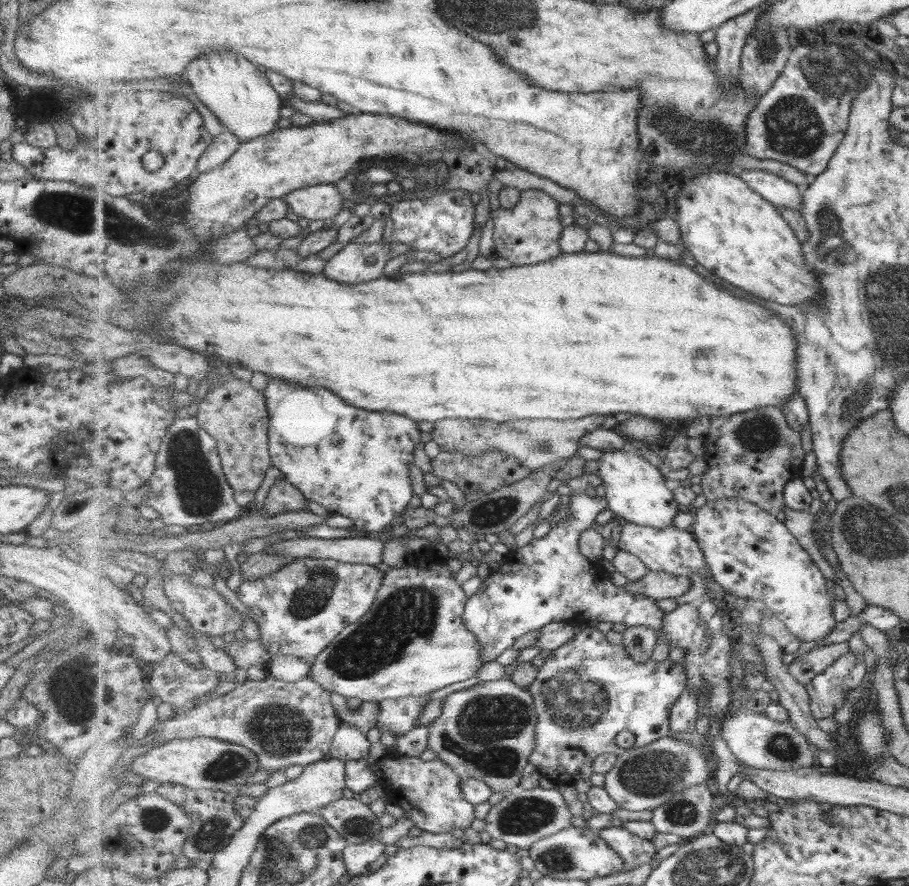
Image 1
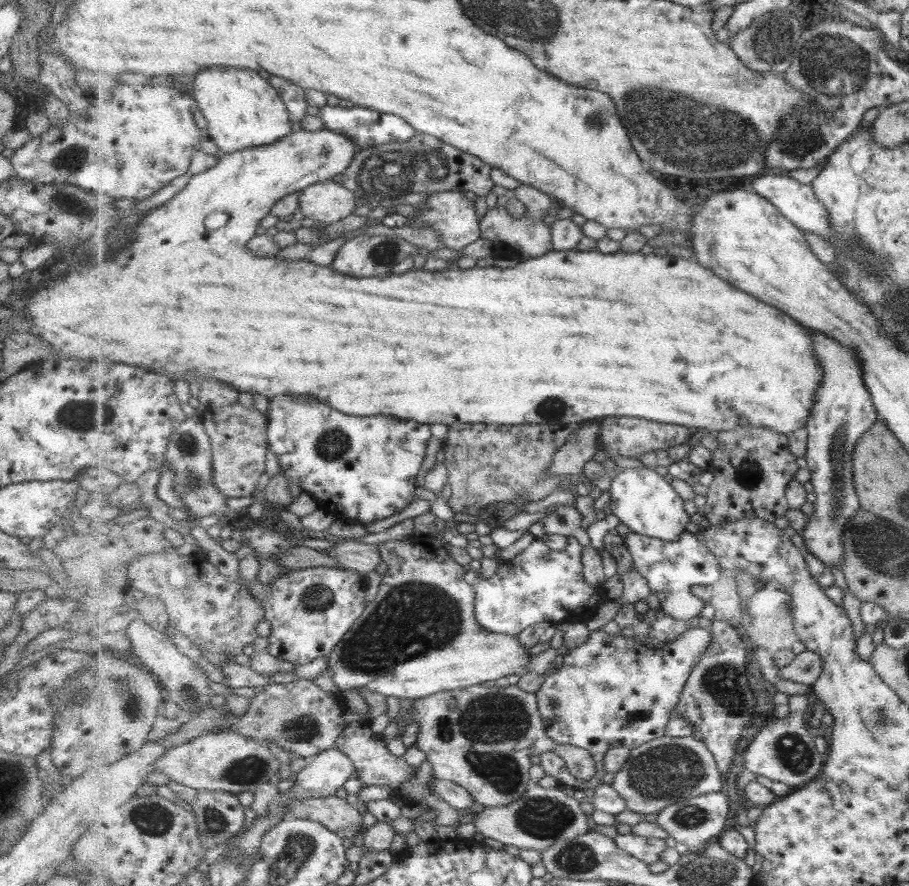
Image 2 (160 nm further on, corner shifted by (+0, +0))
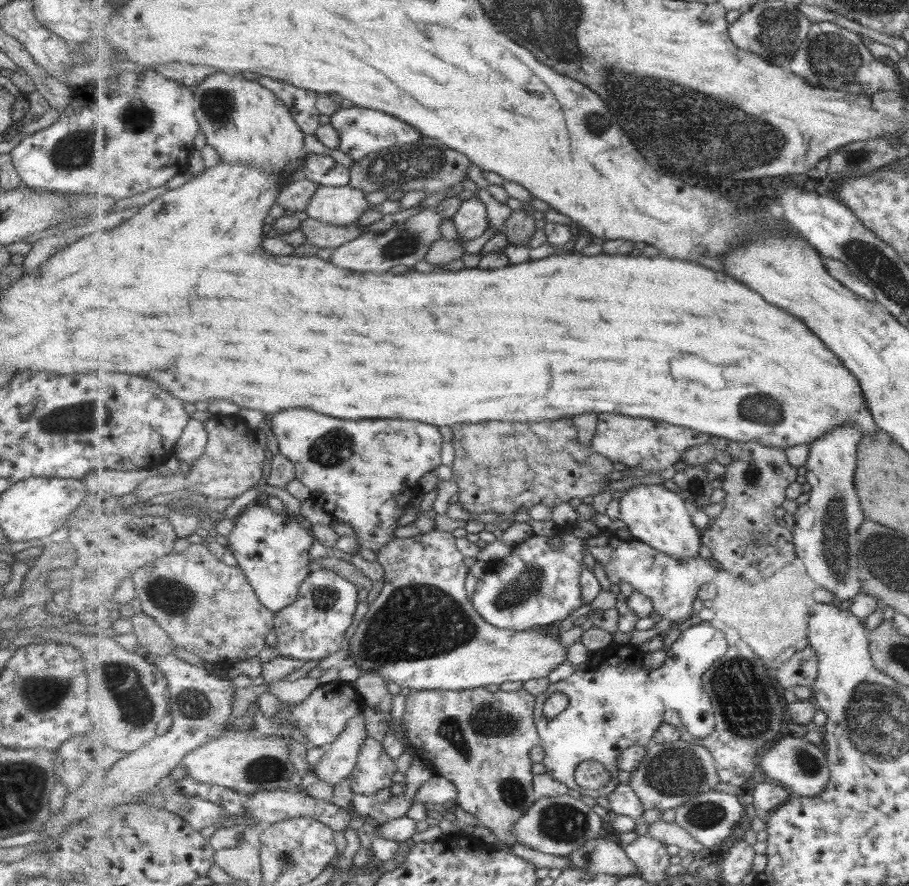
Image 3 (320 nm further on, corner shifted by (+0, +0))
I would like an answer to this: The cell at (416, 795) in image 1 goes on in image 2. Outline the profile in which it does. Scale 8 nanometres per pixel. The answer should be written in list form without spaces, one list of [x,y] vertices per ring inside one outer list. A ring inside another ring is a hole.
[[[359,718],[358,721],[348,723],[344,732],[340,734],[335,747],[345,751],[345,756],[351,758],[356,768],[356,775],[364,786],[389,786],[395,790],[401,786],[401,782],[413,778],[417,770],[411,767],[403,756],[391,754],[387,749],[386,741],[382,740],[379,734],[373,732],[373,728],[366,719]]]

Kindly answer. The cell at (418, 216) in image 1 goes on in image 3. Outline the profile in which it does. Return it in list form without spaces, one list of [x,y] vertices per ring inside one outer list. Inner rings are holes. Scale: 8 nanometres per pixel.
[[[479,197],[462,201],[459,209],[451,218],[461,241],[475,240],[490,228],[488,205]]]

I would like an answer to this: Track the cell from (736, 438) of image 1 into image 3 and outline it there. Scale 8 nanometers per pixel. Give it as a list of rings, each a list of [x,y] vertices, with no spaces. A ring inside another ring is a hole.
[[[729,441],[728,452],[731,454],[732,462],[730,465],[725,466],[725,474],[720,478],[721,489],[726,493],[723,503],[723,510],[718,517],[715,517],[713,525],[707,526],[701,534],[701,543],[710,549],[712,556],[715,560],[722,565],[723,570],[730,572],[734,577],[738,579],[745,579],[746,582],[749,581],[752,585],[757,581],[762,581],[765,577],[775,574],[777,570],[793,563],[797,557],[797,549],[795,549],[794,535],[792,534],[792,529],[785,526],[779,526],[777,520],[781,513],[781,504],[788,499],[787,491],[789,486],[792,486],[797,480],[797,467],[793,466],[788,461],[788,456],[786,455],[785,448],[777,448],[776,446],[763,446],[760,442],[739,442],[739,441]]]

